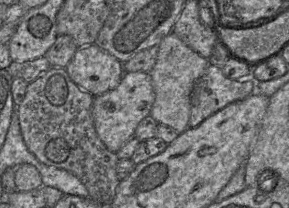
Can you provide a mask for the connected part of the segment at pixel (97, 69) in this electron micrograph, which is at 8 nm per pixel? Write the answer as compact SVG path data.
M96 43L79 47L65 67L70 79L94 97L115 89L123 75L123 63Z

